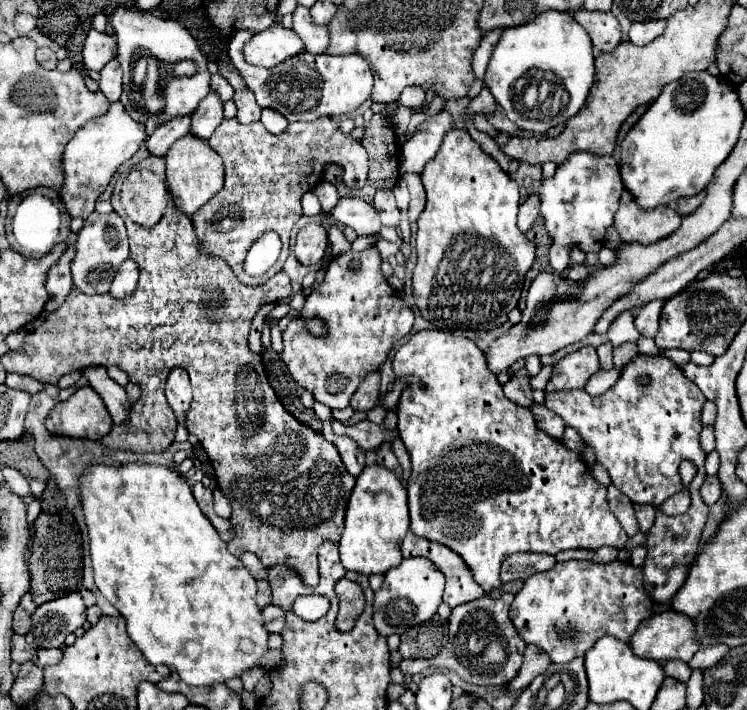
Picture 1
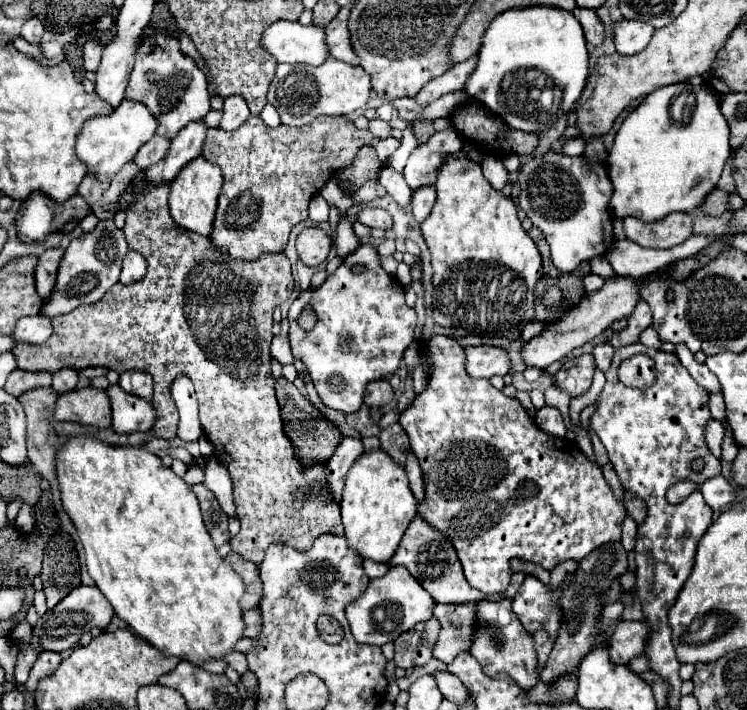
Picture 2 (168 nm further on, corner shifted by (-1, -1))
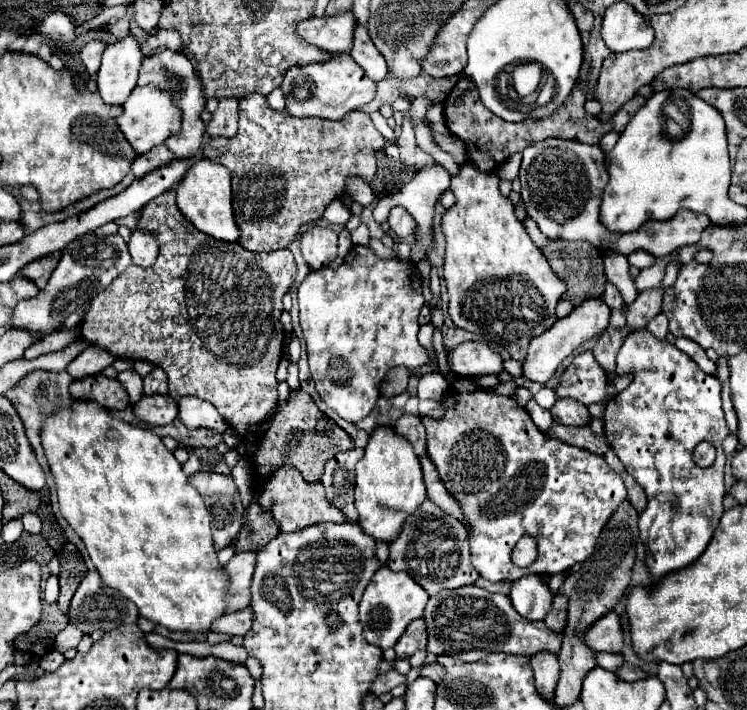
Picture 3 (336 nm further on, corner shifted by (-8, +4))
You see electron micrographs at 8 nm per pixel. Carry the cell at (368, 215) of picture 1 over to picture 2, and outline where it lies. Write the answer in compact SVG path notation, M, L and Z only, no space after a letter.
M364 209L364 211L358 213L358 221L362 221L364 225L368 225L372 229L378 227L378 229L384 229L384 231L392 229L392 225L394 225L392 215L384 209Z

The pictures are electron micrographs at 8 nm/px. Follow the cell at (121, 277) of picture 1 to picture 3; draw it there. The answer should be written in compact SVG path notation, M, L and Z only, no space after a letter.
M135 230L129 240L129 252L131 252L135 266L149 268L149 266L153 266L157 252L159 252L157 240L153 240L153 234L149 234L149 232Z

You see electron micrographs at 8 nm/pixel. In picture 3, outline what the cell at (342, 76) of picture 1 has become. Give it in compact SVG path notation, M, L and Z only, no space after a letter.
M337 52L325 62L313 62L307 66L293 66L285 72L281 90L287 102L287 112L297 118L325 118L341 120L347 112L357 110L375 98L377 84L365 74L365 70L347 54Z

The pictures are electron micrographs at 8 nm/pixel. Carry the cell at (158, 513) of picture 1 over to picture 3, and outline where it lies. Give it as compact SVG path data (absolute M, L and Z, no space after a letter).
M73 402L43 424L41 440L57 482L61 514L85 542L101 580L131 600L153 624L175 632L209 634L211 624L227 610L229 574L217 560L209 510L161 438L111 418L99 404Z

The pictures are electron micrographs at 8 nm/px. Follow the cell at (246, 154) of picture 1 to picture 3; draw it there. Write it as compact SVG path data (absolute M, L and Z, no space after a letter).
M245 96L239 100L239 130L233 138L211 138L203 146L205 158L223 164L233 174L233 214L239 226L239 244L251 252L271 252L287 248L303 224L311 224L323 216L325 204L347 194L345 178L361 176L371 180L377 172L377 152L383 152L389 140L371 124L369 114L349 112L341 120L295 118L289 112L269 108L265 96Z

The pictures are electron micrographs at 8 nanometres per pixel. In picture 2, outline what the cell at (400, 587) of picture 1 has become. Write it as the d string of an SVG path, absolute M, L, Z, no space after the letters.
M390 567L384 577L370 581L366 593L362 593L358 601L352 601L352 605L346 607L346 619L358 643L382 647L384 643L396 641L398 635L412 629L416 623L428 621L432 617L434 603L436 601L426 593L426 589L422 589L422 585L418 585L406 567Z

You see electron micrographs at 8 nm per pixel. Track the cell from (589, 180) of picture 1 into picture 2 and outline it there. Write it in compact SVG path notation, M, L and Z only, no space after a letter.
M558 151L532 157L518 173L518 207L538 227L550 245L552 261L560 271L574 271L582 261L602 257L614 245L608 201L612 183L604 165L590 165L584 157L568 157Z

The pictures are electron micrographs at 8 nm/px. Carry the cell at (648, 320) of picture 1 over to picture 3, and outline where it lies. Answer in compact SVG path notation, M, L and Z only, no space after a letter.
M645 290L639 292L637 300L627 308L627 328L629 332L645 330L649 320L653 320L661 312L661 290Z

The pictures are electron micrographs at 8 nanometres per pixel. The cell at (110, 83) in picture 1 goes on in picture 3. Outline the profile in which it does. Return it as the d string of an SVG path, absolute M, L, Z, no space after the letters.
M129 32L123 40L109 44L99 68L99 94L107 104L123 104L137 84L139 66L145 60L141 42Z

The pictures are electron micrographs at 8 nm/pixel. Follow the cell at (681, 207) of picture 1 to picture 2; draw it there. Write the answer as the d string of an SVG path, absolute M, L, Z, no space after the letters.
M714 189L714 191L708 195L708 199L706 199L706 203L704 203L702 209L704 209L708 215L720 217L720 215L724 215L724 213L728 211L728 199L730 199L730 195L728 195L726 191Z

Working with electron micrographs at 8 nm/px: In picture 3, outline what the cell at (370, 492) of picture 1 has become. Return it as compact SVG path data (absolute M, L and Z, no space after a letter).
M389 426L375 428L369 444L365 446L365 456L355 468L355 474L355 508L359 512L357 524L361 524L365 534L373 536L375 540L389 542L397 538L397 534L403 530L405 520L427 498L419 458L415 456L411 444L407 440L401 440L401 436L397 436Z

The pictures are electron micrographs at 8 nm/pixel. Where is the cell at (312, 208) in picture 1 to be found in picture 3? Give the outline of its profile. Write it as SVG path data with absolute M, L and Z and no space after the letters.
M333 200L333 202L325 208L323 218L327 218L327 220L333 222L333 224L341 224L341 226L345 226L347 220L351 218L351 214L349 214L349 210L347 210L339 200Z

